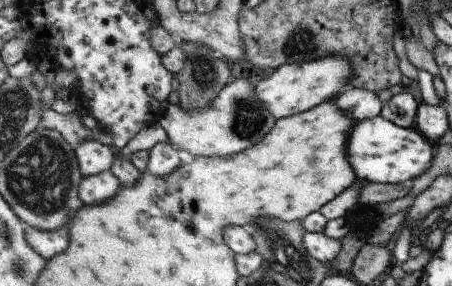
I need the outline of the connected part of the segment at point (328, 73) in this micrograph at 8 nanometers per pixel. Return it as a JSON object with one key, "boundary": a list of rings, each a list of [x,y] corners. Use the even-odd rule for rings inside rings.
{"boundary":[[[318,58],[300,64],[285,64],[274,70],[266,79],[262,79],[250,93],[266,106],[274,118],[289,117],[293,114],[313,109],[326,100],[335,100],[340,88],[346,84],[346,78],[352,74],[352,68],[342,58]]]}

